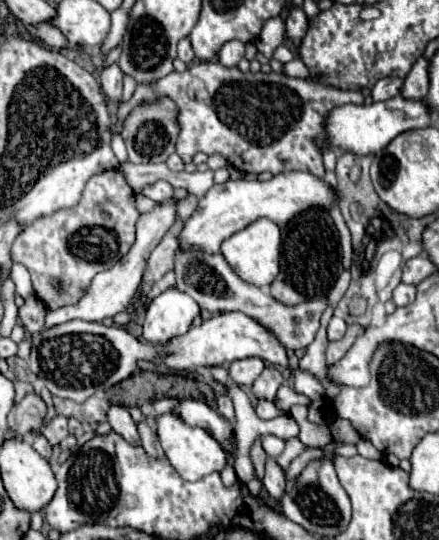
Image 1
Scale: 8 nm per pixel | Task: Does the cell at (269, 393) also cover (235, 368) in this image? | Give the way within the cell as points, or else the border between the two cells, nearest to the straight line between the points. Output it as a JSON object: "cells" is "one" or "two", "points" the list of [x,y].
{"cells":"two","points":[[249,390],[251,386],[254,384],[254,381],[256,381],[256,379],[260,376],[260,373],[262,373],[262,371],[265,369],[266,365]]}

